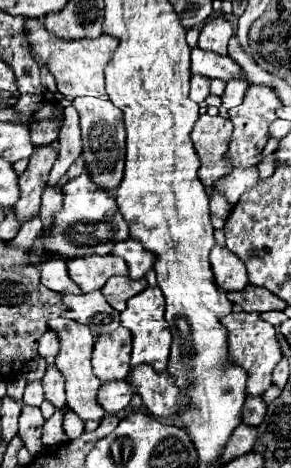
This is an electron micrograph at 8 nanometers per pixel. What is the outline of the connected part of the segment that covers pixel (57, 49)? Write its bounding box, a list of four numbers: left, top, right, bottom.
[26,19,118,97]

